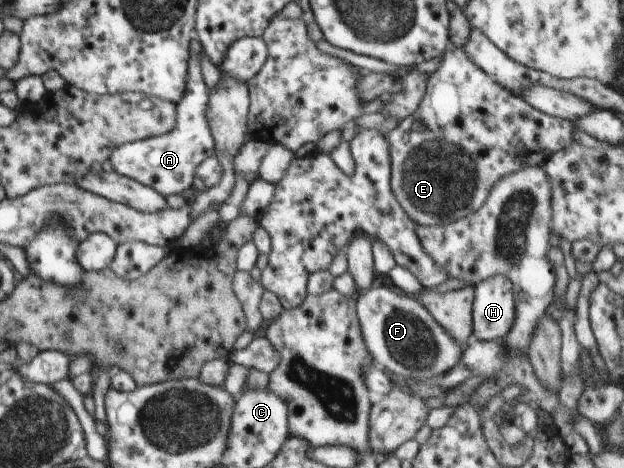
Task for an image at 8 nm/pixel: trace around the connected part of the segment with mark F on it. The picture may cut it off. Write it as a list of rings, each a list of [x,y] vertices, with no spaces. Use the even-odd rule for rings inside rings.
[[[387,286],[372,288],[356,300],[362,335],[375,364],[413,381],[429,381],[451,370],[460,360],[467,343],[458,343],[431,316],[417,297]]]

